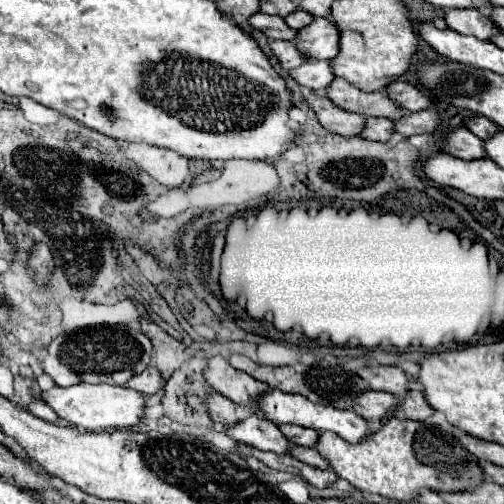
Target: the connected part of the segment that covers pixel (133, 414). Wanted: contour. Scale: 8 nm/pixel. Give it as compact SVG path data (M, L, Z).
M74 384L68 388L54 386L40 394L40 398L58 414L58 418L66 420L72 426L86 428L90 432L112 432L138 426L144 410L144 394L136 390L126 390L124 386L110 386L110 384Z

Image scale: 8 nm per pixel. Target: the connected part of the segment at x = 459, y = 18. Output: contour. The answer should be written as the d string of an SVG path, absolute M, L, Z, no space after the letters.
M476 8L446 10L444 20L450 30L454 30L458 34L470 34L480 40L490 40L492 36L496 36L500 32L498 26L494 26L494 22L490 22L488 16L482 16L482 12Z

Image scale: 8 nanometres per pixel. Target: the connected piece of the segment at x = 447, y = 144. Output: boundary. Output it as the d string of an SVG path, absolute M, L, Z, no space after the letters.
M456 128L452 132L446 132L444 142L438 146L438 150L462 160L474 160L486 156L482 150L482 140L466 128Z

